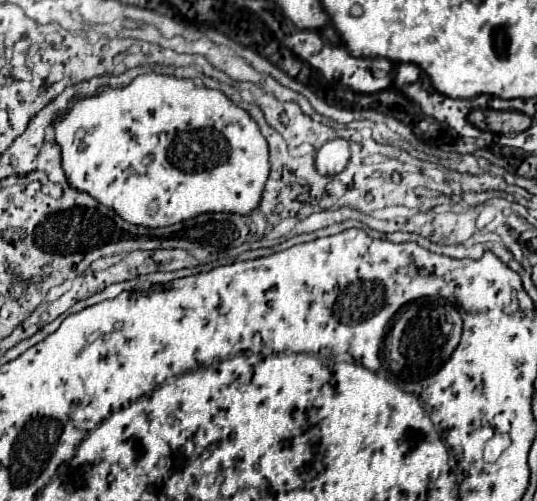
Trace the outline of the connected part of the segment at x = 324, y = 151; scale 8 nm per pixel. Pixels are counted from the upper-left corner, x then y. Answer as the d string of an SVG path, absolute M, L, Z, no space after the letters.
M335 138L317 150L317 158L315 158L317 172L323 176L335 176L347 166L349 156L351 156L349 144L341 138Z

